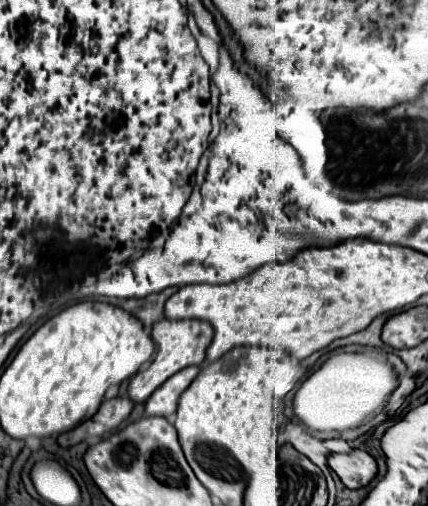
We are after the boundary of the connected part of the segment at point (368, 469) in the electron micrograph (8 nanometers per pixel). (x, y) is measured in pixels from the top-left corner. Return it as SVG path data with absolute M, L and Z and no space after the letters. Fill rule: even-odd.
M353 449L347 455L331 453L327 463L339 475L343 485L349 487L349 489L365 487L377 475L377 463L375 463L375 459L369 453L361 451L361 449Z

